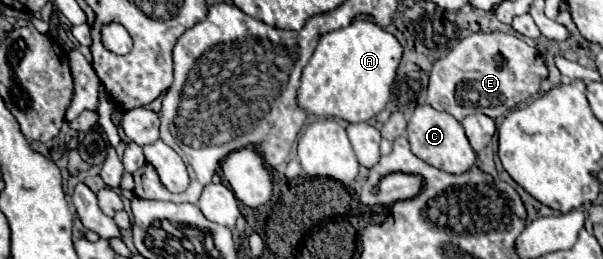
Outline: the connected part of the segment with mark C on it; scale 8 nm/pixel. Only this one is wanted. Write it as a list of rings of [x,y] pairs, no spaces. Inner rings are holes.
[[[416,106],[410,122],[408,122],[408,142],[412,154],[416,154],[426,164],[440,168],[448,174],[464,174],[476,164],[476,152],[472,150],[464,128],[458,120],[454,120],[446,112],[438,112],[432,106]]]

